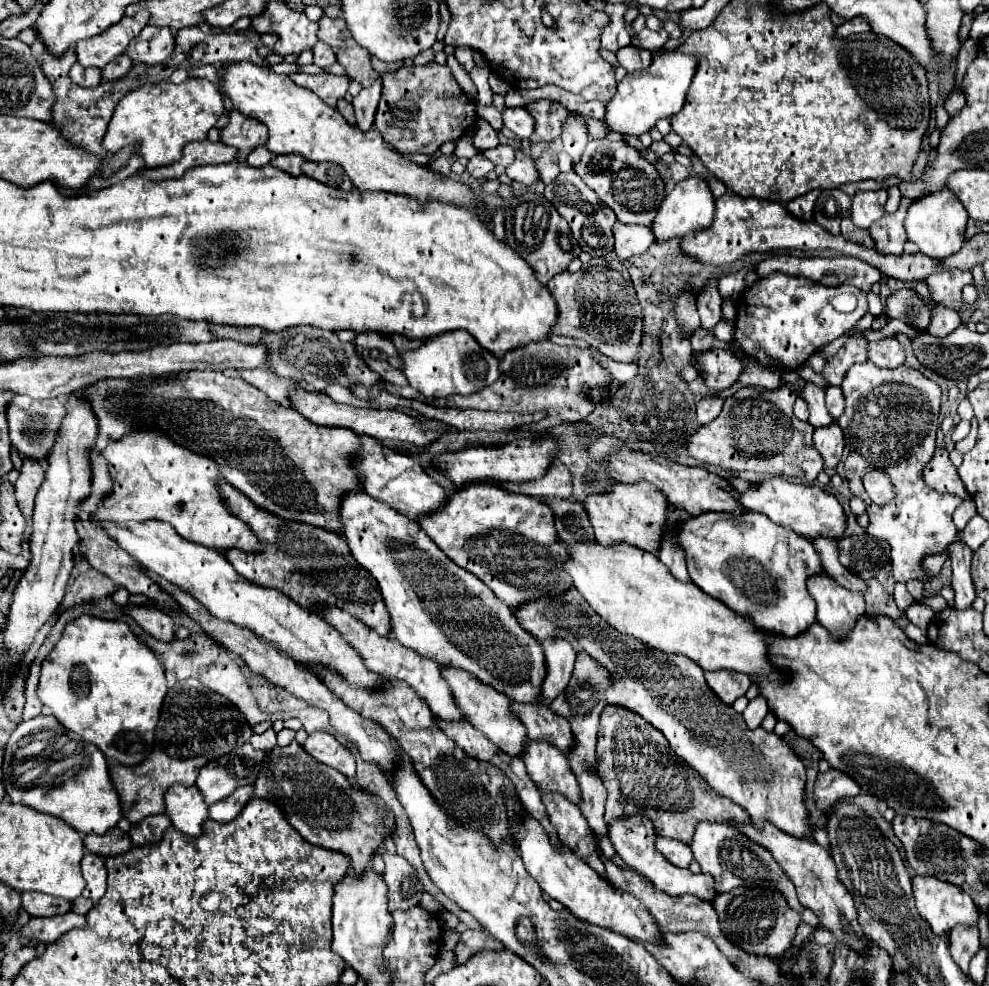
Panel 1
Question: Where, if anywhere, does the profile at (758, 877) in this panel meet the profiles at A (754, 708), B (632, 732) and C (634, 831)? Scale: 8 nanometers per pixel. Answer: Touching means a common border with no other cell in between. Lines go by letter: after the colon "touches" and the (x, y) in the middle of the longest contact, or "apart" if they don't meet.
A: apart
B: touches (706, 820)
C: touches (712, 878)

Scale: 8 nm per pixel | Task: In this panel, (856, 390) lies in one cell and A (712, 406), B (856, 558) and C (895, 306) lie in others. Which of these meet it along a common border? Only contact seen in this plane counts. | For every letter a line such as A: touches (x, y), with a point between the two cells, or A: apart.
A: apart
B: touches (884, 540)
C: apart

